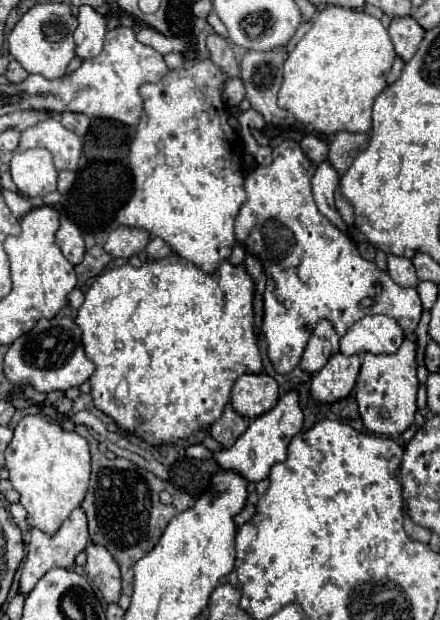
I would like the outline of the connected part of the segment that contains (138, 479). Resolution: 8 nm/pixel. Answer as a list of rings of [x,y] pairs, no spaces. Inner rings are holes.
[[[76,426],[74,430],[88,440],[90,454],[92,454],[90,486],[88,486],[86,498],[82,502],[82,510],[88,516],[90,538],[94,544],[104,546],[114,556],[114,560],[118,562],[120,572],[122,572],[122,590],[130,596],[132,594],[132,566],[134,566],[134,562],[138,562],[142,556],[146,556],[156,546],[156,542],[162,536],[168,522],[176,514],[194,506],[196,500],[190,494],[172,488],[174,502],[170,506],[160,504],[158,494],[168,488],[168,482],[160,480],[152,472],[136,466],[134,462],[130,462],[126,458],[108,460],[98,450],[98,442],[88,434],[86,426]]]

